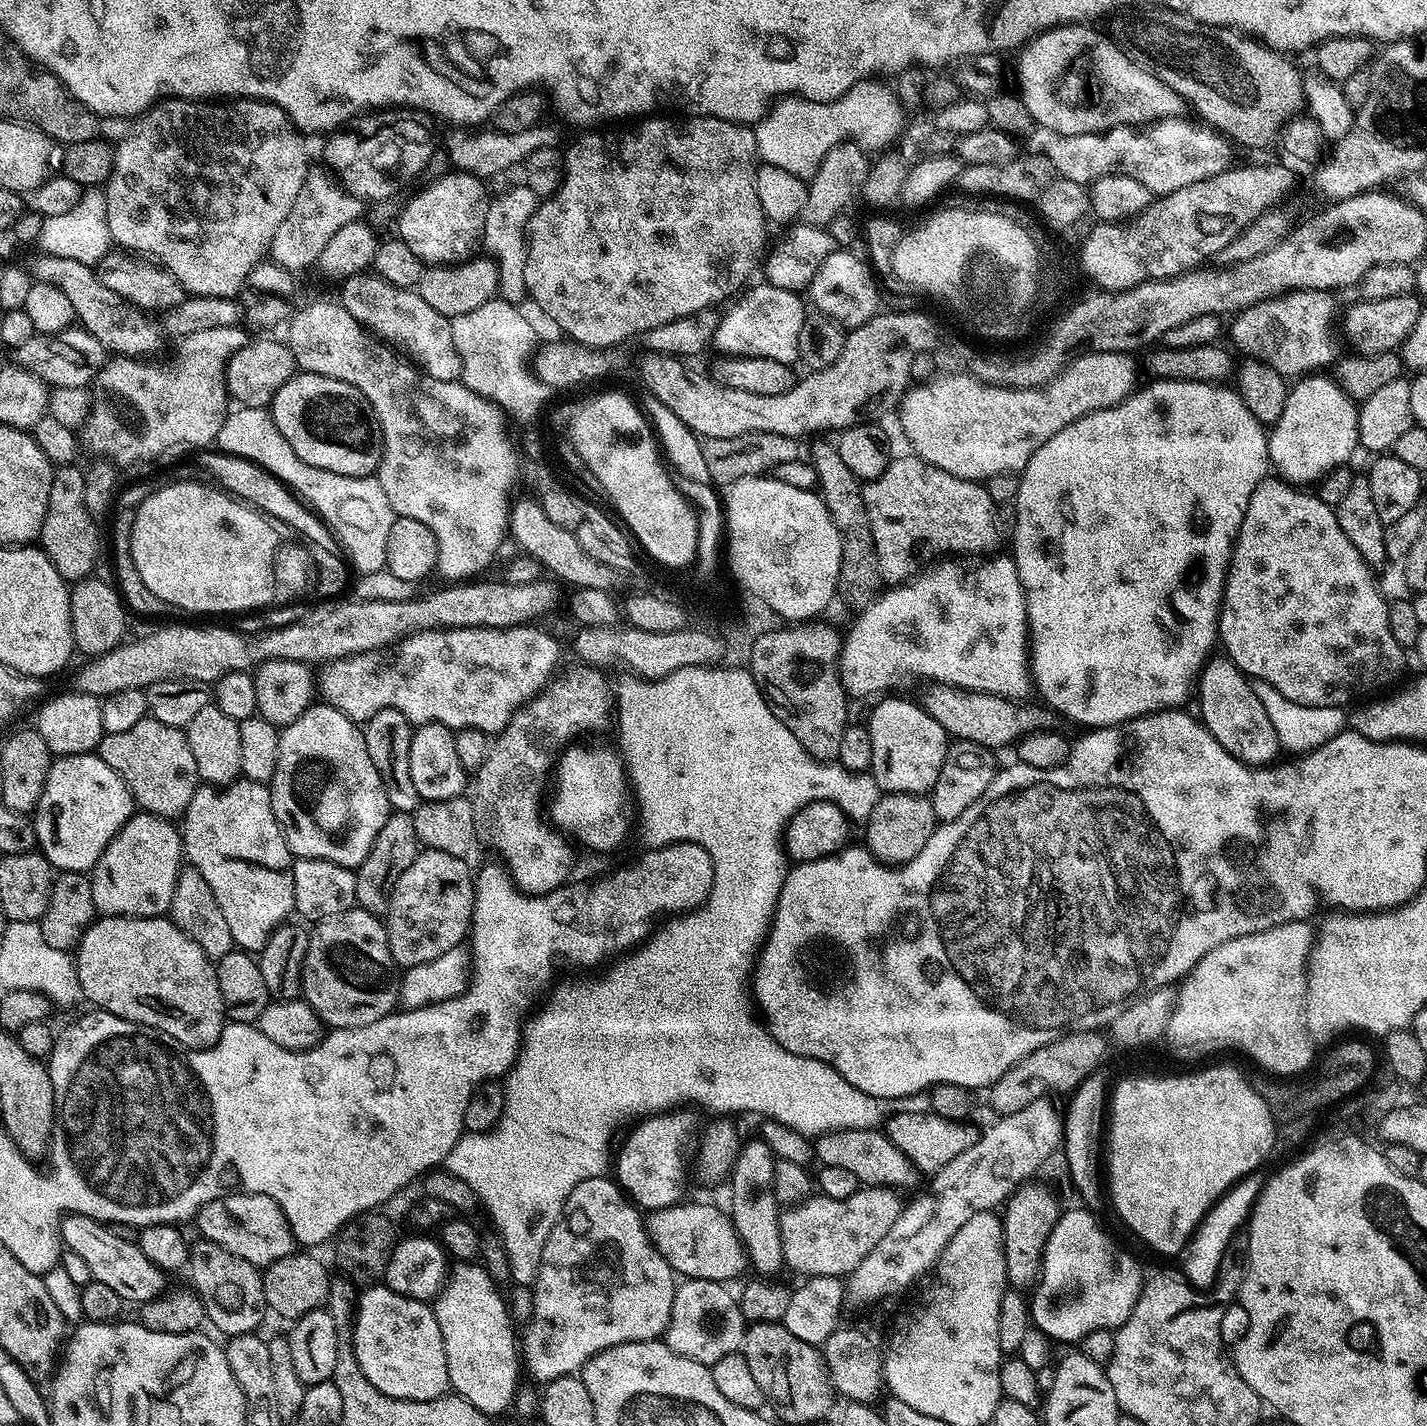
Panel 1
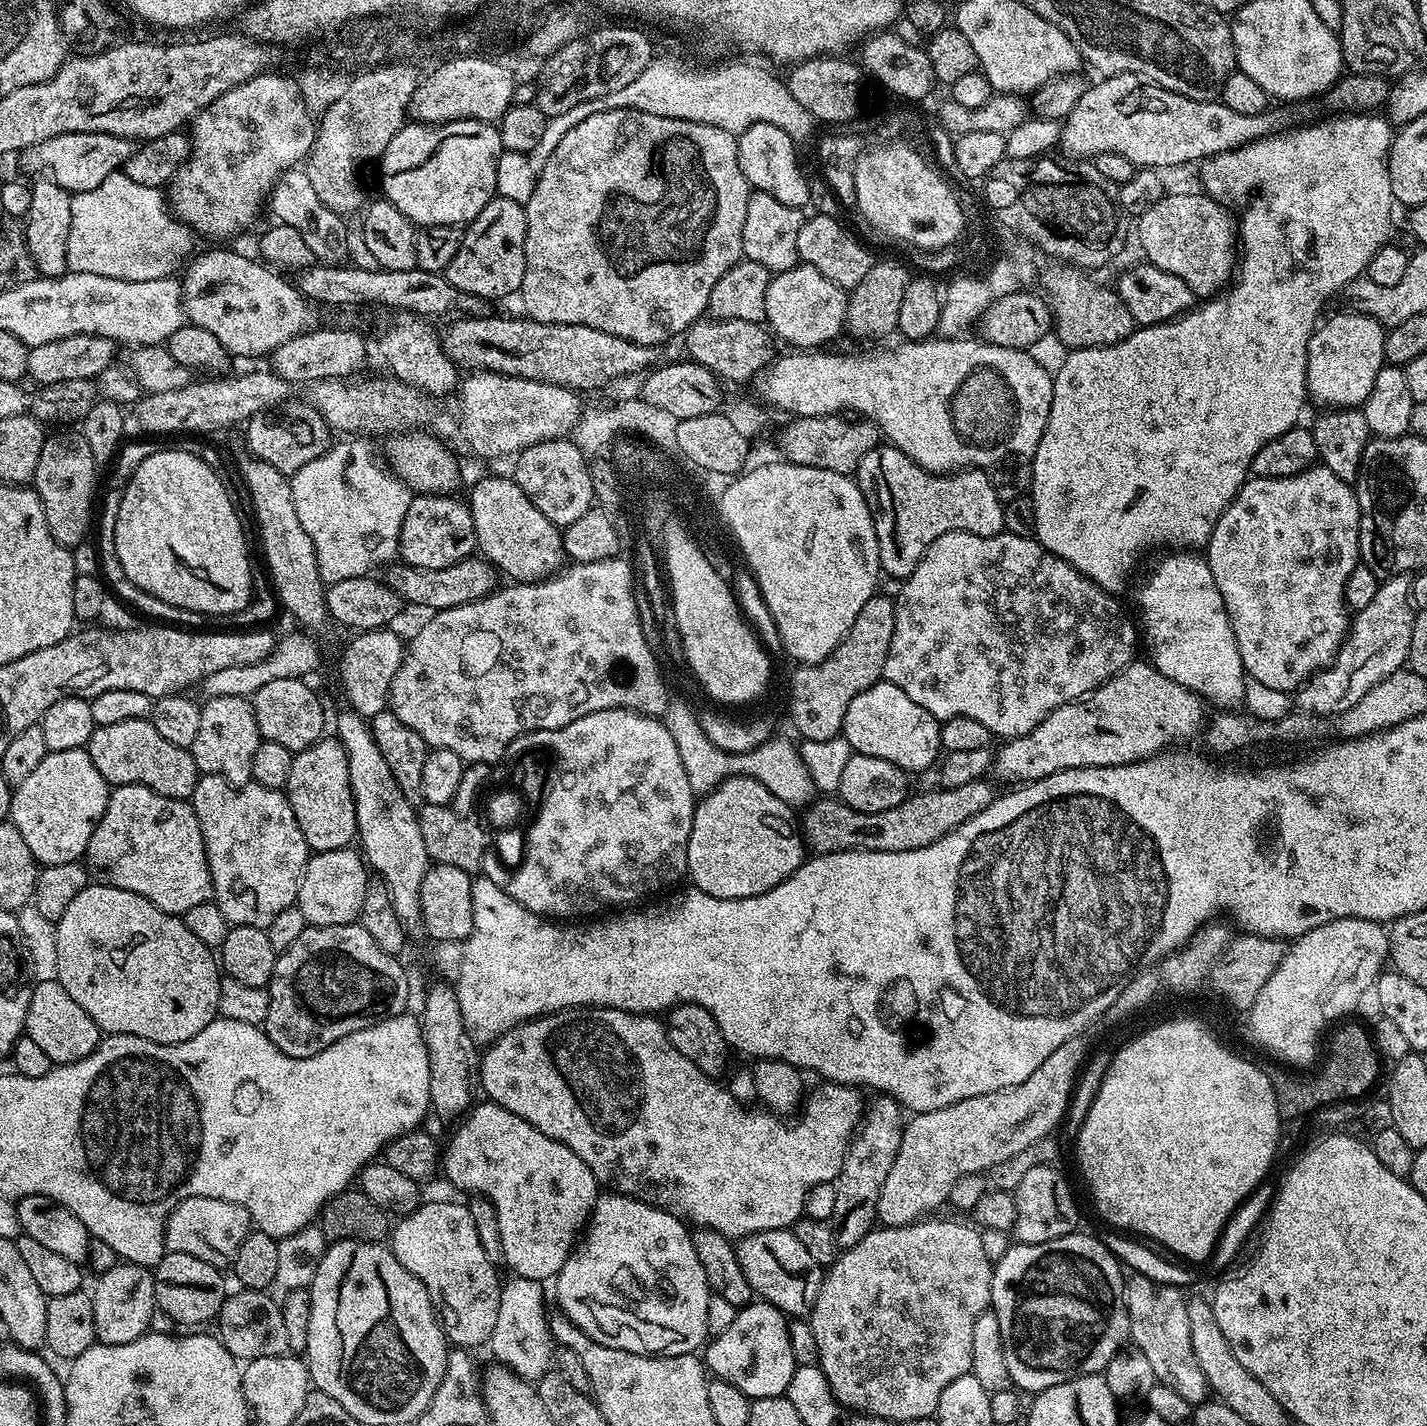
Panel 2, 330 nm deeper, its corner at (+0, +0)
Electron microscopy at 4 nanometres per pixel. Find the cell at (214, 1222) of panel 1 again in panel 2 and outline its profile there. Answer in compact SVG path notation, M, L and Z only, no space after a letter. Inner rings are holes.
M191 1196L172 1207L164 1224L164 1247L178 1254L194 1254L194 1258L202 1258L202 1262L210 1262L215 1268L224 1270L238 1254L238 1246L246 1242L253 1230L252 1216L242 1206L222 1198Z

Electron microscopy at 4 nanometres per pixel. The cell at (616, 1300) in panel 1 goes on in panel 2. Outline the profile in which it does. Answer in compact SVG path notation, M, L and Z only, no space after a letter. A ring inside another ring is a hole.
M619 1194L597 1195L596 1205L592 1207L592 1214L586 1225L586 1231L566 1258L562 1270L554 1277L555 1284L556 1300L560 1303L559 1311L568 1316L570 1322L574 1322L574 1326L582 1329L591 1340L607 1348L633 1352L639 1356L687 1356L695 1353L709 1339L708 1327L706 1326L706 1302L710 1291L706 1273L698 1260L697 1254L694 1252L692 1232L686 1227L685 1221L679 1220L677 1216L670 1215L663 1208L653 1208L651 1204L644 1204L641 1200L633 1200L630 1196L621 1196Z

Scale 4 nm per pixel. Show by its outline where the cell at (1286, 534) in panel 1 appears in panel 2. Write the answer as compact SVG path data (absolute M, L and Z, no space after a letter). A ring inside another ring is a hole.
M1323 466L1307 468L1302 474L1294 474L1290 478L1262 478L1261 476L1249 478L1238 490L1238 494L1230 502L1222 518L1218 518L1206 545L1206 559L1210 566L1210 574L1214 574L1214 582L1222 594L1222 602L1226 606L1226 614L1230 618L1234 638L1238 642L1238 654L1242 658L1245 673L1251 679L1262 682L1262 686L1270 686L1273 690L1282 690L1289 694L1295 693L1320 669L1332 663L1336 651L1342 647L1344 637L1348 634L1350 613L1348 605L1344 603L1346 578L1350 578L1350 570L1354 570L1354 566L1361 563L1360 507L1356 489L1353 485L1342 482L1338 474L1330 474L1330 470Z

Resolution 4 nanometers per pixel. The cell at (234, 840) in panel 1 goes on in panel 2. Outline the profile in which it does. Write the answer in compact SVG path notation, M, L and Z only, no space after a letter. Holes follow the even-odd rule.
M201 775L192 791L190 803L198 818L198 826L202 826L214 903L220 907L222 914L226 914L229 925L268 929L277 914L295 905L300 879L310 855L308 843L298 826L298 818L294 818L287 795L255 782L235 788L221 776Z

